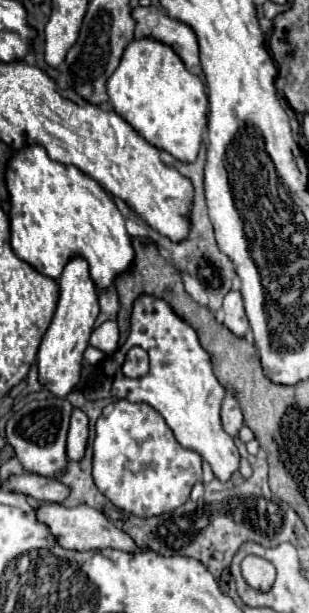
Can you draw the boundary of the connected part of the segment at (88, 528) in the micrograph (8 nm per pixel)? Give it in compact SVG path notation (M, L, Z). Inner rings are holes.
M41 503L41 507L37 507L37 521L47 525L51 535L57 539L57 543L63 549L75 549L75 551L95 551L95 549L121 549L121 551L137 551L137 545L133 543L133 539L119 531L101 511L93 509L93 507L63 507L59 503Z

